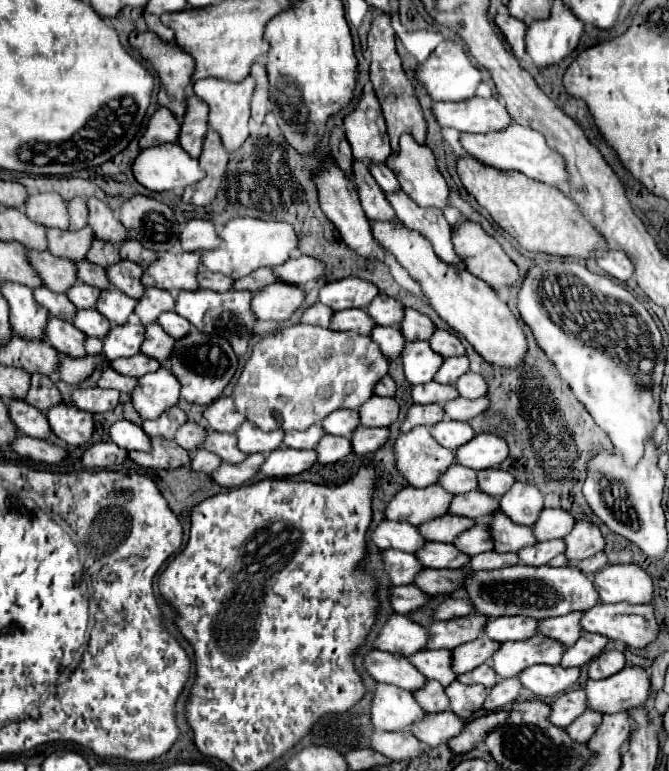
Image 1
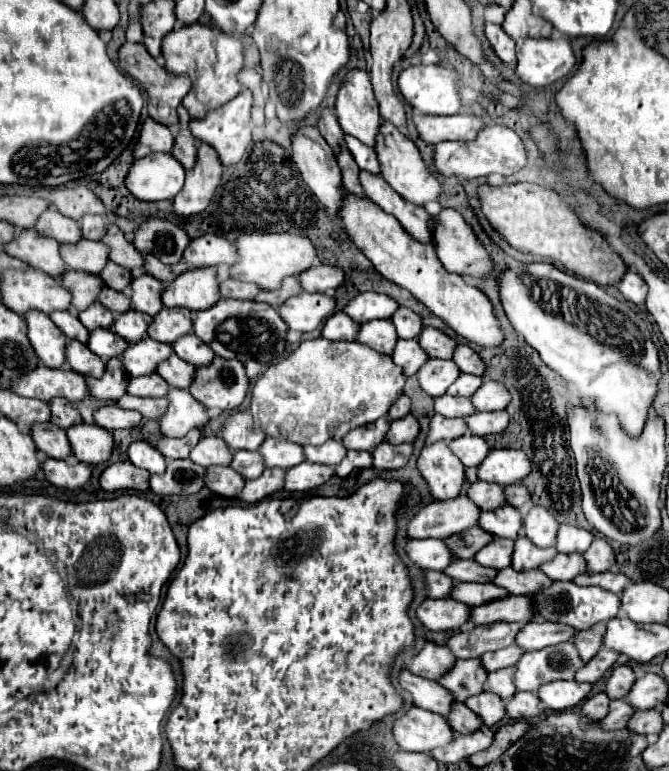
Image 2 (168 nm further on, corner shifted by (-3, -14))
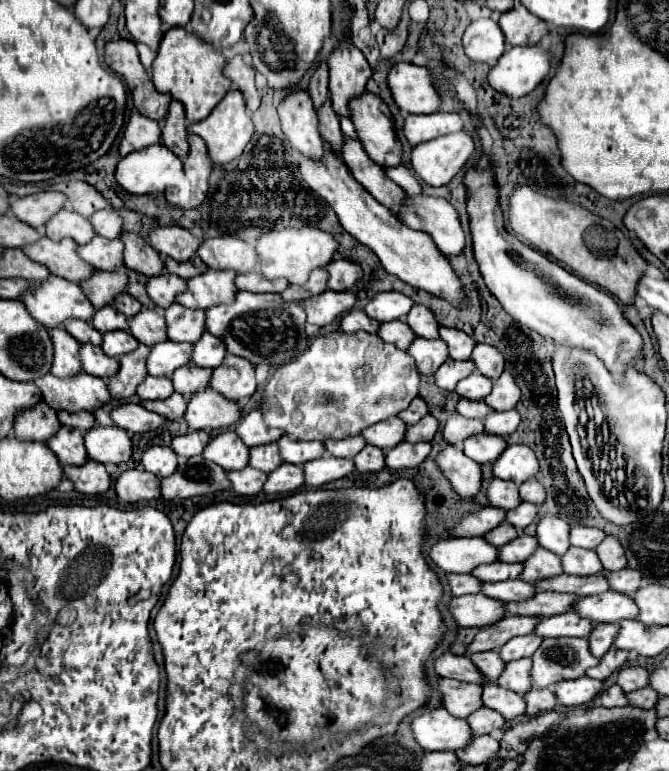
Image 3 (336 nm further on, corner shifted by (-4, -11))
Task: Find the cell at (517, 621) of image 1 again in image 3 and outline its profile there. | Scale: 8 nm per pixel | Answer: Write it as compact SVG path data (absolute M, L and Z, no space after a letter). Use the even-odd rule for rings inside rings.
M575 611L553 615L547 619L541 619L535 627L535 635L539 637L587 637L591 633L593 623L589 619L579 619Z

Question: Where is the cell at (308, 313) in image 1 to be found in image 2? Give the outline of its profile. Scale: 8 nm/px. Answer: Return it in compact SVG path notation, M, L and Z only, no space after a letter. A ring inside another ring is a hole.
M334 312L326 320L326 326L322 328L322 336L328 340L354 340L358 336L358 330L360 324L354 322L348 314Z

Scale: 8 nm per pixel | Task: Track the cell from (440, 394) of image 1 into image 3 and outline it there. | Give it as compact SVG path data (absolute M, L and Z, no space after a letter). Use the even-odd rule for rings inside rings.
M461 397L459 403L457 403L457 413L463 415L463 417L479 417L479 419L483 419L487 415L487 411L491 411L491 409L483 401L471 401L471 399Z

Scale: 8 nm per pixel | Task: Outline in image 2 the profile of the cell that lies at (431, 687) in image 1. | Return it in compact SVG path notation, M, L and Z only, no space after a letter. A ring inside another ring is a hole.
M454 704L448 714L448 724L454 728L456 734L470 734L474 730L484 728L484 722L464 704Z

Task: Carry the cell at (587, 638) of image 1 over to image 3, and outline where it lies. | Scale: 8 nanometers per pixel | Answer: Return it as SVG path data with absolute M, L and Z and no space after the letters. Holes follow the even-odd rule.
M611 647L603 657L601 657L601 663L597 667L591 667L591 671L587 671L589 677L593 679L607 679L613 671L621 669L627 665L627 651L623 649L617 649L617 647Z

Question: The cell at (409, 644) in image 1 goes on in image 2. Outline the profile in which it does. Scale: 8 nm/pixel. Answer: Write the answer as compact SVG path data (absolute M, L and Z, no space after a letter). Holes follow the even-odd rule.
M426 642L422 652L408 662L408 670L416 676L438 680L446 672L450 672L454 662L456 662L456 658L454 658L454 654L450 654L450 650L446 650L446 646Z

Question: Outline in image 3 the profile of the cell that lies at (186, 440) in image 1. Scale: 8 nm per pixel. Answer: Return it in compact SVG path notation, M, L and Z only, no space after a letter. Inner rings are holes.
M227 429L209 441L201 455L221 465L225 471L235 471L247 467L247 451L249 447L239 439L239 435Z

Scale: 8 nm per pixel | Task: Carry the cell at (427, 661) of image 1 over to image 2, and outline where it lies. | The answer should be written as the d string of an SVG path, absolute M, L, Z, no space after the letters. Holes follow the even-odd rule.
M480 658L474 660L458 660L450 674L444 674L442 680L438 680L444 688L448 688L458 702L464 702L470 696L476 696L482 692L488 672L482 670Z

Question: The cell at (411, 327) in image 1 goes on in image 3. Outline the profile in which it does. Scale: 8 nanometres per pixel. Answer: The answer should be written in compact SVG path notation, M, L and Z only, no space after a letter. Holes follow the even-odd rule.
M439 327L439 339L447 343L451 359L469 359L473 347L477 345L467 333L449 327Z

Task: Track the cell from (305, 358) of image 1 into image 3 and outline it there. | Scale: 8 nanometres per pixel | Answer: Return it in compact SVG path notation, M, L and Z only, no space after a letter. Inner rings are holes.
M333 331L315 337L313 343L295 357L293 361L275 369L273 377L265 385L259 409L267 427L277 427L299 441L327 441L327 439L347 439L359 435L363 429L389 419L403 411L419 391L419 371L415 361L389 343L383 343L375 333L341 333Z

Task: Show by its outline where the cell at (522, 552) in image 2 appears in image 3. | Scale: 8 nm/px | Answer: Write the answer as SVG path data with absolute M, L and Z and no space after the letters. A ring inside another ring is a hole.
M539 547L529 559L523 561L523 571L521 571L521 577L523 581L527 583L535 583L537 579L545 579L545 577L553 577L553 575L559 575L563 569L561 569L561 559L559 555Z

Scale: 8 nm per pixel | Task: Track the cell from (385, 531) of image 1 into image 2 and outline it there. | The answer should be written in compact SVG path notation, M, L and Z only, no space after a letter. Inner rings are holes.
M410 540L406 554L424 570L444 570L454 560L454 554L442 540Z

